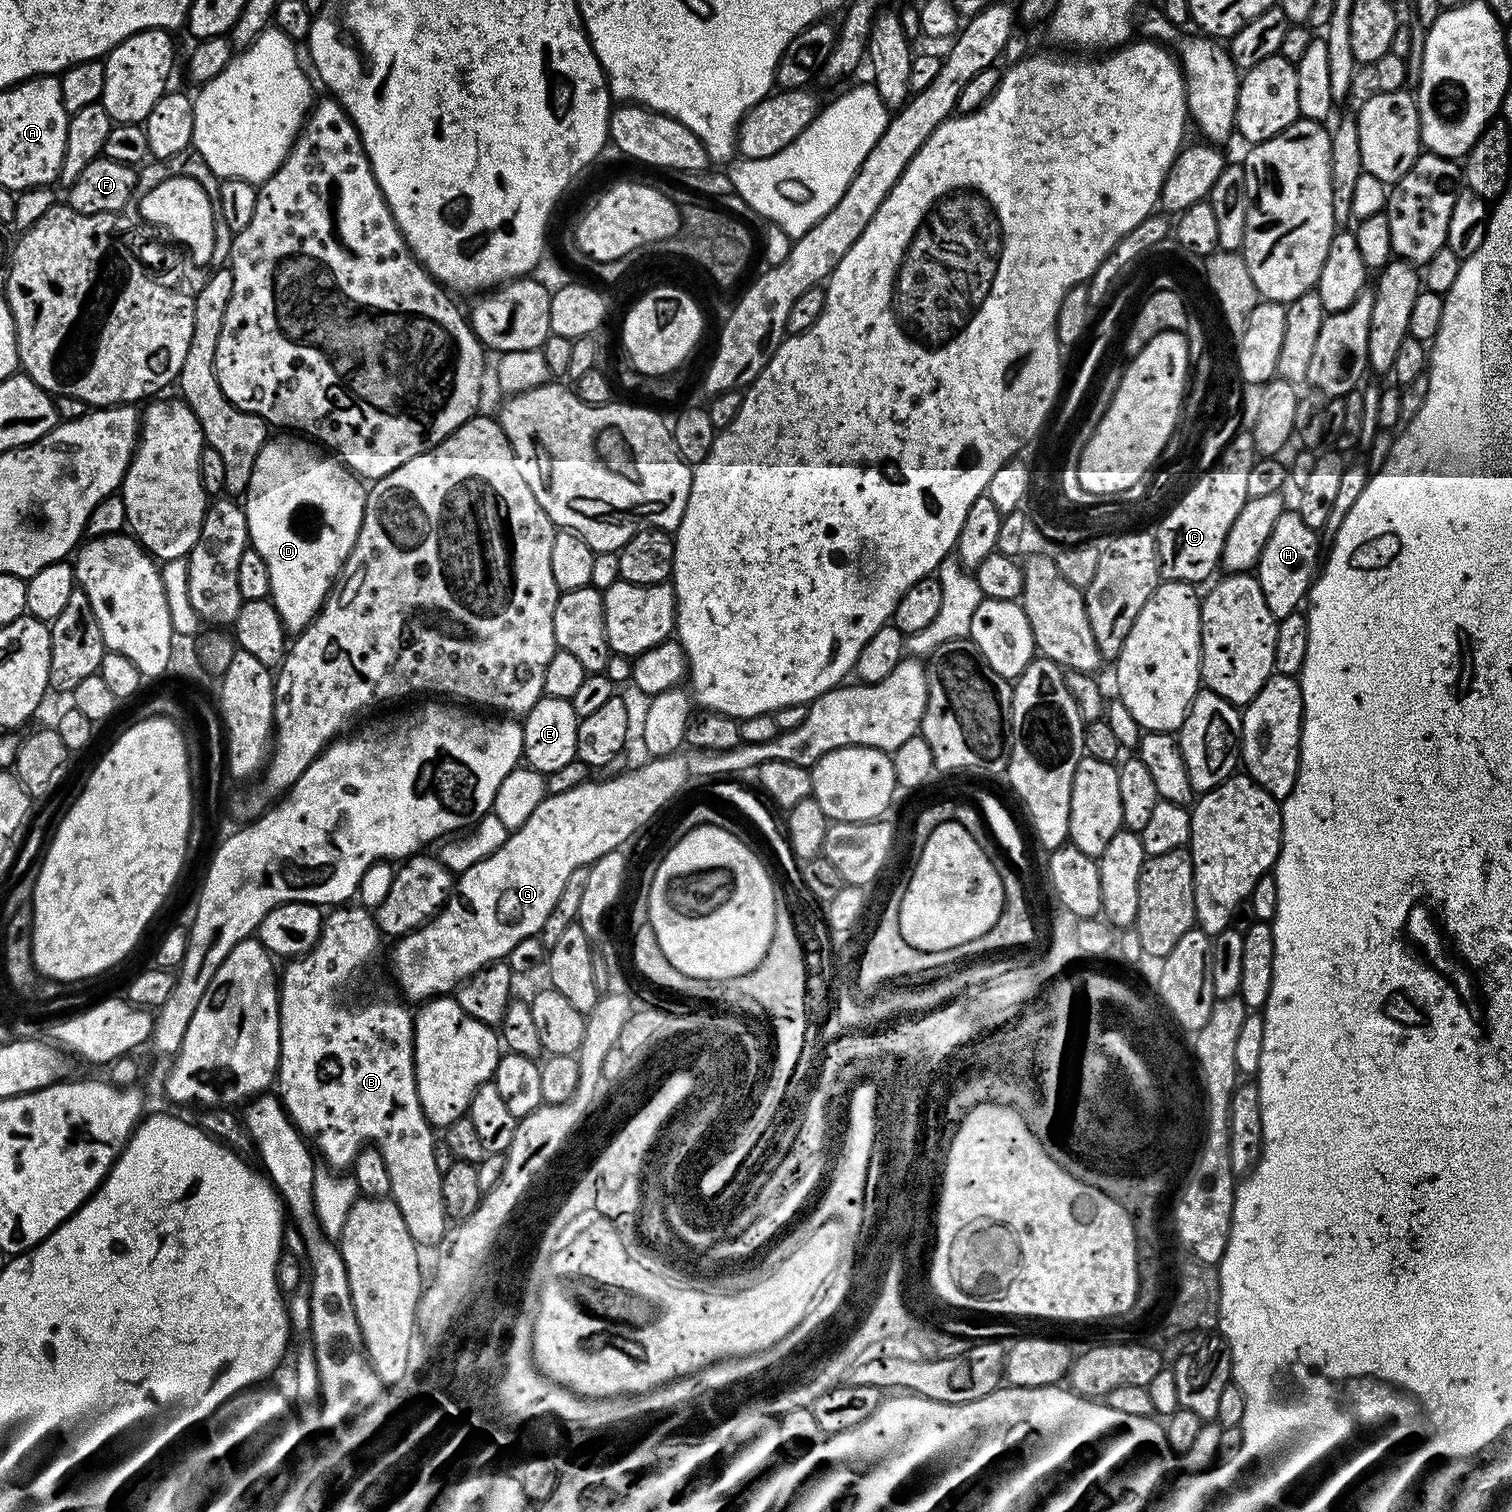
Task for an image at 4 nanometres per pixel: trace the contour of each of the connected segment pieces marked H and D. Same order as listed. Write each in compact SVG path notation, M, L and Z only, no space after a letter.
M1285 510L1278 518L1278 522L1274 522L1270 538L1266 538L1266 546L1256 564L1254 575L1260 581L1266 606L1270 606L1270 614L1275 616L1277 621L1297 611L1301 607L1300 603L1303 600L1305 603L1309 595L1314 583L1314 573L1318 568L1316 551L1319 550L1320 544L1316 541L1316 536L1317 529L1305 526L1299 511Z
M272 438L262 446L242 503L248 523L250 547L260 555L262 562L266 562L268 596L278 610L285 629L289 633L299 634L324 607L358 538L364 517L366 488L360 477L340 463L335 455L321 450L307 439L292 439L296 440Z

